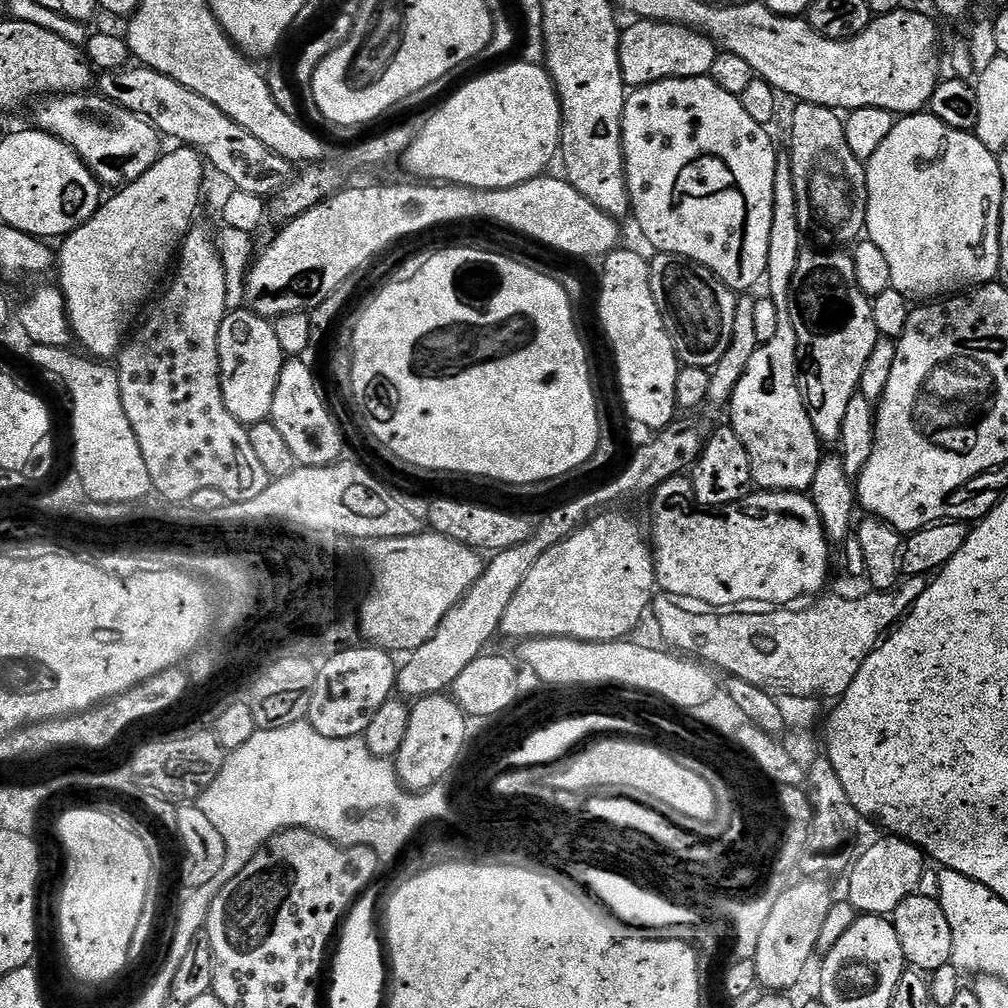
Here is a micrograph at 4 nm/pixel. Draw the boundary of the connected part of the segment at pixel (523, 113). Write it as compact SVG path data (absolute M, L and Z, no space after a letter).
M508 64L505 68L500 68L497 72L488 72L485 76L480 76L477 80L472 80L469 84L464 84L428 121L417 131L413 144L405 150L402 163L408 167L409 177L420 182L439 182L441 185L460 185L470 188L509 188L518 186L522 182L530 182L536 176L543 176L549 171L548 163L557 159L560 150L560 127L562 126L562 110L560 109L560 94L556 90L556 84L552 81L552 76L548 73L547 67L540 64Z

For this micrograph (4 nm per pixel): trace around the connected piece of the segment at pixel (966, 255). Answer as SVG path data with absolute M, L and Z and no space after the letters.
M931 111L914 112L911 116L901 116L896 121L894 130L890 130L886 142L874 150L874 154L866 161L868 169L868 226L867 239L873 240L882 250L887 264L890 265L892 287L899 290L916 302L932 302L949 294L960 294L965 290L975 290L985 284L991 284L1000 274L1000 207L1006 190L1002 186L1002 174L998 156L992 153L979 141L971 131L963 132L948 126L932 115Z

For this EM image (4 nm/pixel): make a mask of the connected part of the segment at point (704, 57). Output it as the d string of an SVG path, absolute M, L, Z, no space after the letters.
M637 19L620 34L622 78L629 89L641 88L659 80L707 76L714 66L718 48L710 37L684 24L663 24L661 20Z

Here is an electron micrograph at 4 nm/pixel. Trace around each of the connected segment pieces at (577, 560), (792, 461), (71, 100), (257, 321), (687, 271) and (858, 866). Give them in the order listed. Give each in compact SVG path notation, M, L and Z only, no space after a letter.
M616 510L605 511L608 513L596 519L593 517L587 526L579 527L543 552L506 608L500 623L502 636L518 638L517 640L538 636L564 636L602 642L625 639L632 634L630 632L651 607L656 586L655 557L647 539L642 539L639 524L626 514L612 511Z
M788 154L777 155L776 173L774 174L774 222L770 226L770 254L764 271L768 292L767 295L776 303L778 310L778 331L770 342L761 344L760 349L750 358L745 373L742 374L735 390L733 390L730 411L732 420L730 426L738 434L742 446L746 446L746 454L752 463L752 478L755 487L769 492L803 492L812 487L814 476L818 474L822 445L816 437L814 426L808 417L806 397L802 391L802 364L798 359L798 338L794 334L794 326L790 318L788 295L792 292L794 270L798 266L798 258L802 251L800 245L802 233L798 222L798 206L794 198L794 174L792 173L792 158Z
M91 91L52 94L37 104L40 105L36 108L35 127L57 136L71 146L101 185L133 184L162 155L160 131L146 118L118 106L102 95Z
M247 307L228 312L218 330L218 362L226 410L245 426L267 421L272 415L276 387L286 363L273 321Z
M661 252L653 255L653 257L651 257L650 263L652 265L654 302L658 302L658 310L662 314L664 325L672 339L676 356L681 365L689 364L690 366L712 370L719 359L726 354L727 347L730 346L737 293L725 286L706 266L702 266L693 260L687 260L685 256Z
M885 835L885 840L865 847L847 873L847 903L856 907L857 913L865 916L891 917L898 906L908 896L917 895L917 888L926 869L926 853L917 844L912 844L903 836Z

